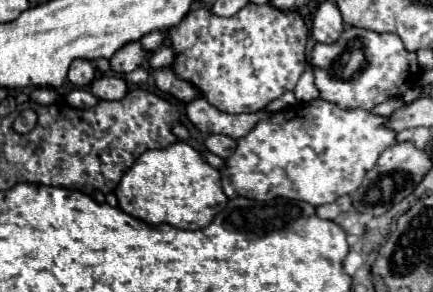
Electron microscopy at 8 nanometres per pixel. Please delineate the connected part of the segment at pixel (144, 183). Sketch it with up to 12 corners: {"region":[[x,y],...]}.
{"region":[[183,141],[145,151],[115,195],[149,225],[207,227],[227,195]]}

